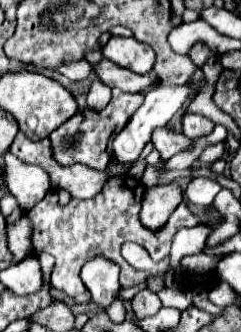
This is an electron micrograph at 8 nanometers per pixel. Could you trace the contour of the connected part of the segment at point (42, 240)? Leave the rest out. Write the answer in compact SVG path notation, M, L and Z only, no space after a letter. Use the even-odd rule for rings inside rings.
M116 175L116 177L110 177L104 183L104 187L100 189L100 193L96 193L90 199L72 197L70 203L62 207L58 203L56 189L50 189L46 193L46 197L32 211L28 211L28 217L34 225L34 235L32 235L34 253L46 251L46 253L54 255L54 259L56 259L56 265L54 265L54 271L50 277L54 289L68 293L82 305L84 283L80 281L80 267L86 261L90 261L94 255L102 255L102 257L118 263L122 269L120 285L134 287L140 283L140 273L134 267L130 267L124 261L124 257L120 255L120 247L124 241L140 243L146 251L150 251L152 259L164 259L170 253L170 245L172 245L172 239L178 233L178 229L194 227L194 225L202 223L202 219L198 215L194 215L188 205L178 205L178 209L170 215L168 223L160 231L148 231L138 219L144 191L146 191L146 187L132 175Z

